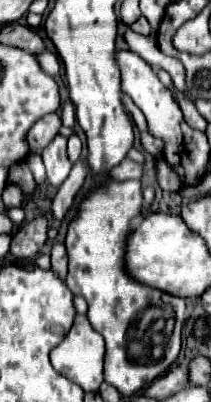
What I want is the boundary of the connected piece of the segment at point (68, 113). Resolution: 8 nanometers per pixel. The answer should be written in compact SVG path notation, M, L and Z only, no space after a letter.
M68 97L68 99L64 101L64 105L62 105L62 125L76 127L76 117L74 117L74 107L72 107L70 97Z

